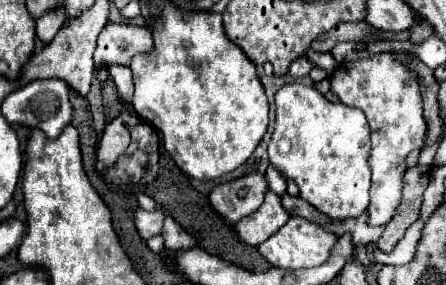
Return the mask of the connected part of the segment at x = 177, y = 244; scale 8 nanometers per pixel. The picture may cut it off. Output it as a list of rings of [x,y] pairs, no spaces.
[[[165,211],[165,223],[163,223],[163,237],[165,237],[165,247],[171,251],[181,251],[191,245],[195,245],[195,239],[187,235],[187,231],[181,229],[181,225]]]

